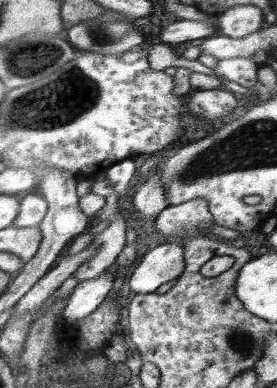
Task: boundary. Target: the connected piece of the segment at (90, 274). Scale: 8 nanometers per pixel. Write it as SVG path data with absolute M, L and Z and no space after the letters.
M106 178L101 181L94 181L91 187L94 194L105 197L106 203L102 210L98 211L98 218L103 219L104 230L93 238L92 245L96 245L96 254L88 258L84 264L80 264L71 276L77 282L86 279L94 279L104 271L114 267L118 254L125 247L127 218L121 214L118 207L118 196L114 194L112 186Z

